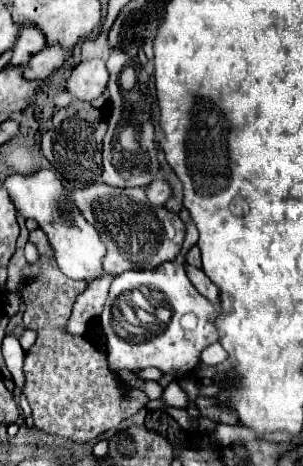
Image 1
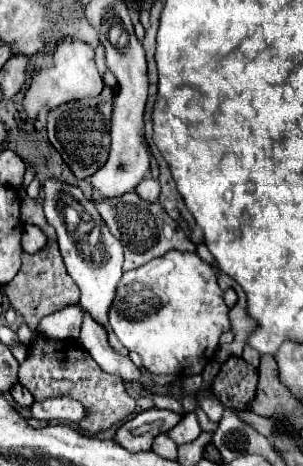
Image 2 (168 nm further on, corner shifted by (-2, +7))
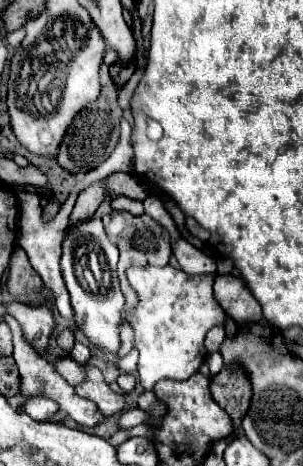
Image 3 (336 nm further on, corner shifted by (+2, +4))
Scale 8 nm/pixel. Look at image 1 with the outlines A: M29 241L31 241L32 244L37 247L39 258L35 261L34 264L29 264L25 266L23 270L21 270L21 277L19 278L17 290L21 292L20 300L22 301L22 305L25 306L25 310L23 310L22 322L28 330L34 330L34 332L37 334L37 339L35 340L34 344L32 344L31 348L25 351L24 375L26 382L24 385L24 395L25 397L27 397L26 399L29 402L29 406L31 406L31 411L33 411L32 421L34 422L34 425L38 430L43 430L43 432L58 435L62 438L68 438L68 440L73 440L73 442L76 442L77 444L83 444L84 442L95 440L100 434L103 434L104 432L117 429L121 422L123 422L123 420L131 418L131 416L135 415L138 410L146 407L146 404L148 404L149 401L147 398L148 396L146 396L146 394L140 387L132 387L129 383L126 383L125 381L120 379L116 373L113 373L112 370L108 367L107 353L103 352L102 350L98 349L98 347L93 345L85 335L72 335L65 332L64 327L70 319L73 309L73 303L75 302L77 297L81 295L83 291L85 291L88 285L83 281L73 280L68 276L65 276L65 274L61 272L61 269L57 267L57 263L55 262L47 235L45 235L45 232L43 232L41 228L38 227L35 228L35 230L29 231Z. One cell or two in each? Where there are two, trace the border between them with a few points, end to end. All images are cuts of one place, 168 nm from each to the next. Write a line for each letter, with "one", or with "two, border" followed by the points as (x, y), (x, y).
A: one

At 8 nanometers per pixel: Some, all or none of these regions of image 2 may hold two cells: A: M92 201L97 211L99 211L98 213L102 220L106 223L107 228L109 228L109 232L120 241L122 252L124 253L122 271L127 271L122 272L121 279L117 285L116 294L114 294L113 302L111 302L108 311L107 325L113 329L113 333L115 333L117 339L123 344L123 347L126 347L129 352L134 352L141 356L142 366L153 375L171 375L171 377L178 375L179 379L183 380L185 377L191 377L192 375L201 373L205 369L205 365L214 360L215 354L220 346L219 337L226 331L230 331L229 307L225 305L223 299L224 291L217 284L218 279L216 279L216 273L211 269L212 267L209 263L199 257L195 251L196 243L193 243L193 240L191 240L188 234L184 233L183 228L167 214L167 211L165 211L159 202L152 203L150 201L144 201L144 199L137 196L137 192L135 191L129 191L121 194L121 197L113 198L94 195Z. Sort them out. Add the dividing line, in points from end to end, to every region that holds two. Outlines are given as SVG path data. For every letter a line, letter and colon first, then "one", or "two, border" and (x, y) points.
A: two, border (194, 251), (171, 249), (163, 256), (156, 257), (137, 268), (127, 271)

